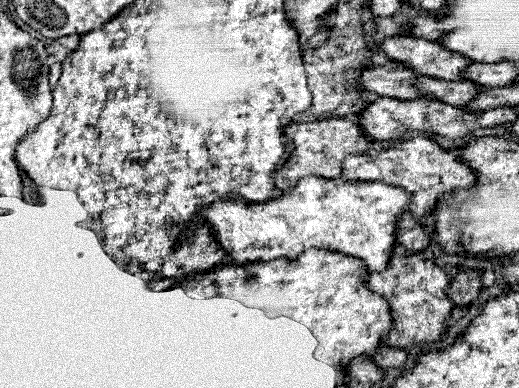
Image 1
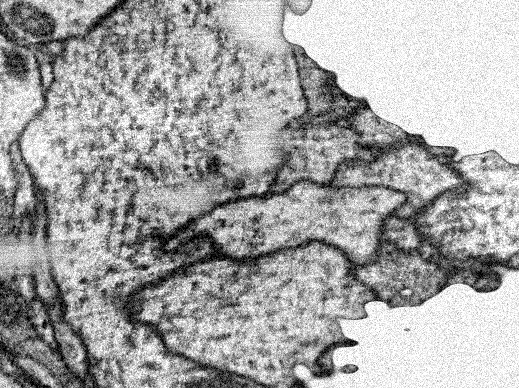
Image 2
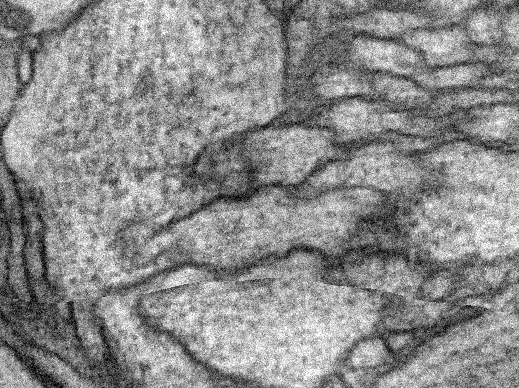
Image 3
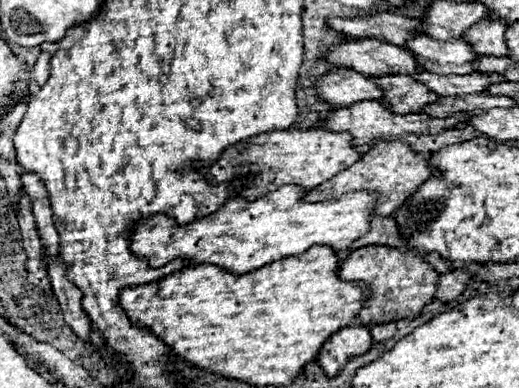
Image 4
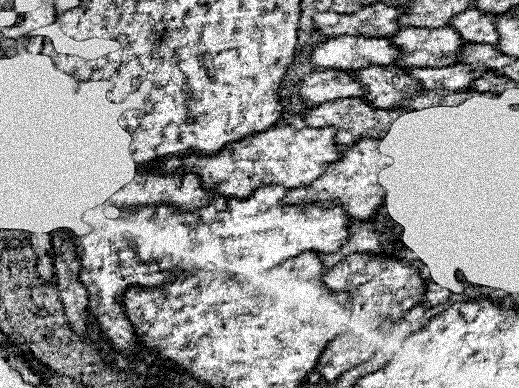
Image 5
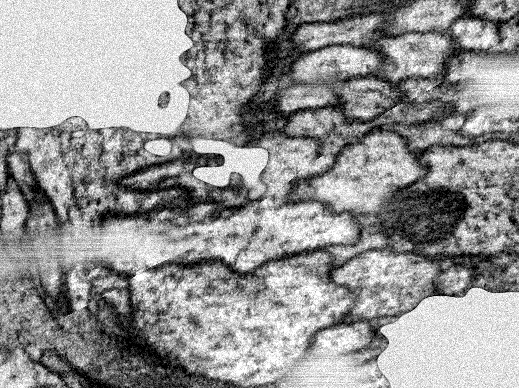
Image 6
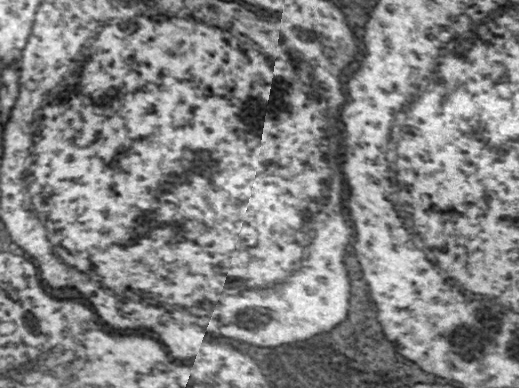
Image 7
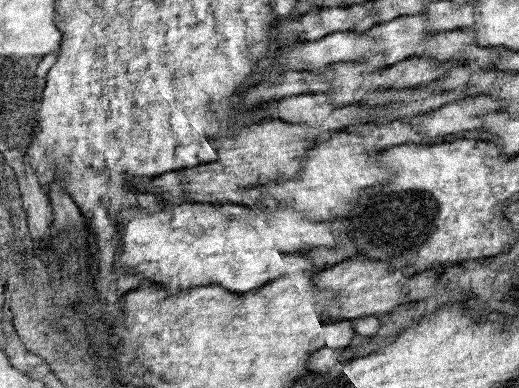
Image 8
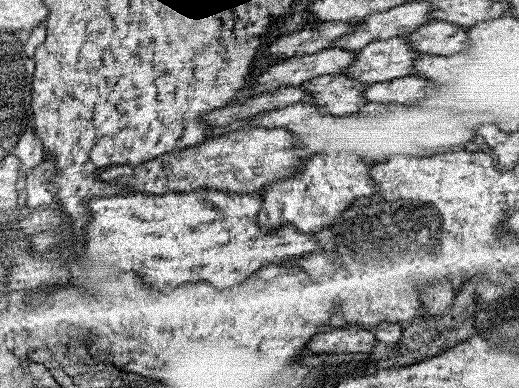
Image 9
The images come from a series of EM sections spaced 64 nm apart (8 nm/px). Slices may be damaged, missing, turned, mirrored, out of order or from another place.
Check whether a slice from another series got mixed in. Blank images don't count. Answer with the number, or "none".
7

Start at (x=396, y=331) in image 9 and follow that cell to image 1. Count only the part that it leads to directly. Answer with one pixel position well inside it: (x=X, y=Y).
(x=386, y=358)

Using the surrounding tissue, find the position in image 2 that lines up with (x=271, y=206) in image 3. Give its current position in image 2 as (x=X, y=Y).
(x=292, y=203)

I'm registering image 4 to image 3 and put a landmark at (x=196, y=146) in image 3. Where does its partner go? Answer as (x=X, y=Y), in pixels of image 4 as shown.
(x=212, y=148)

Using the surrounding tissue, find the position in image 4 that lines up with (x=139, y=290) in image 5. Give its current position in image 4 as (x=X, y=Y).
(x=133, y=285)

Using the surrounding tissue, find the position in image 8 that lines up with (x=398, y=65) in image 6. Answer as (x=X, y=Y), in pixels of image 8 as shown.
(x=395, y=47)

